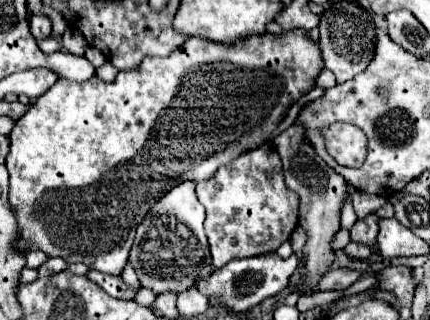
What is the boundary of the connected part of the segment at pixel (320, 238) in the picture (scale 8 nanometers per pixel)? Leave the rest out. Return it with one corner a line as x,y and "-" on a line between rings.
293,125
285,133
281,133
275,139
275,149
279,151
283,161
285,185
299,195
299,225
307,233
307,243
303,247
303,259
301,259
303,271
295,291
309,295
317,291
317,283
321,275
325,275
331,269
331,263
335,261
335,249
331,247
331,241
341,229
341,209
343,209
343,201
349,197
349,191
345,179
337,175
331,167
327,167
325,161
307,143
303,135
303,127

